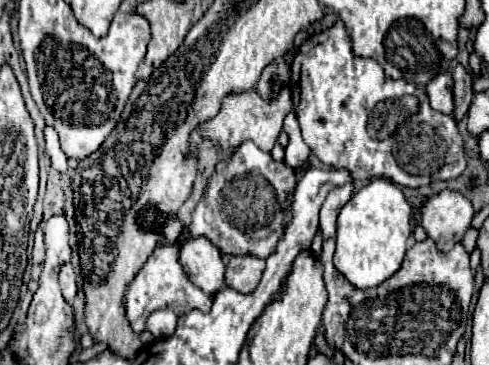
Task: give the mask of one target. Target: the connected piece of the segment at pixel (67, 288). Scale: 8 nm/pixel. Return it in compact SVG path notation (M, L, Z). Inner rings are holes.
M64 264L60 270L60 288L62 288L62 296L66 302L72 302L76 298L78 292L78 284L76 284L76 274L72 264Z

